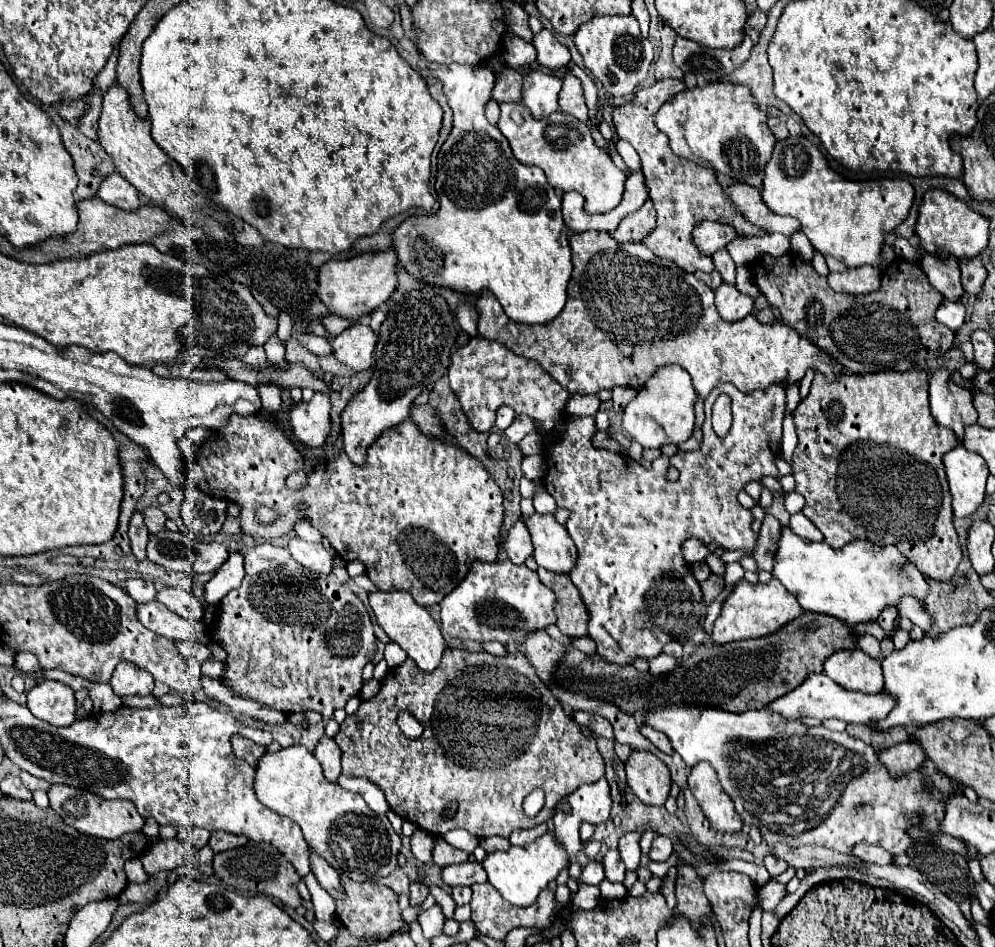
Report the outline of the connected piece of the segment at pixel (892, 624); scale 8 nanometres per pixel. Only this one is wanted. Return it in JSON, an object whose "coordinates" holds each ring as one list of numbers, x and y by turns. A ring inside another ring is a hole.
{"coordinates":[[884,610,884,614,880,614,880,618,878,618,878,624,882,626,882,630,888,634,888,636,892,636,894,632,896,632,896,618,898,618,898,612,896,610]]}

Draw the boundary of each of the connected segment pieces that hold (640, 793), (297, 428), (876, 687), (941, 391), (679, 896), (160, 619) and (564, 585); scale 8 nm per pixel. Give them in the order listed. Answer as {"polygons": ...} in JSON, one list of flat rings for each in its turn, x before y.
{"polygons":[[[632,750,626,764,626,778,632,792,652,806,662,806,670,794,670,770,648,750]],[[316,392,310,402,298,402,290,414,294,436,310,446,318,448,326,442,330,432,330,400,326,394]],[[860,648,840,650,824,662,824,674,846,690,876,694,884,688,882,666,878,658,870,658]],[[940,366,932,372,932,378,930,378,930,410,932,410,932,416,936,418,936,422,940,426,946,426,946,428,954,430,958,440,962,440,964,438,964,428,974,424,978,420,978,414,976,414,976,408,972,404,974,394,966,388,956,386,950,378,952,378,952,372,946,370,944,366]],[[680,862,678,864,678,876,676,876,676,910,686,914,692,924,698,928,702,916,712,916,710,902,704,894,704,880,698,876,694,866]],[[160,602,140,604,138,616,140,616,140,622,148,630,152,630,164,638,170,638,170,640,192,640,192,642,202,642,202,644,210,644,210,640,212,640,204,622,186,620,186,618,178,616,176,612,168,610]],[[538,566,538,574,540,580,546,586,552,586,552,590,556,590,556,596,560,598,560,602,556,602,556,616,558,616,556,626,568,636,576,636,576,638,586,636,590,614,586,604,582,602,578,588,568,578,568,574,554,574,540,566]]]}

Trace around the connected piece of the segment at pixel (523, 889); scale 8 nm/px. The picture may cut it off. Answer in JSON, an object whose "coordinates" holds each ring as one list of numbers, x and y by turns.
{"coordinates":[[546,832,526,846,510,846,506,852,494,852,484,858,484,870,488,872,488,882,500,892,500,896,514,906,528,906,536,902,538,894,556,880,558,872,568,866,568,852,556,840,554,832]]}

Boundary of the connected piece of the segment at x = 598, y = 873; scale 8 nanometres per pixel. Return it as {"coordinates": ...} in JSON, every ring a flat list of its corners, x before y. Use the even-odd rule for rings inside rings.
{"coordinates":[[590,860,584,868,582,868,582,874,576,878,578,884,600,884,600,880,604,880,604,868,600,866,600,862,596,860]]}

